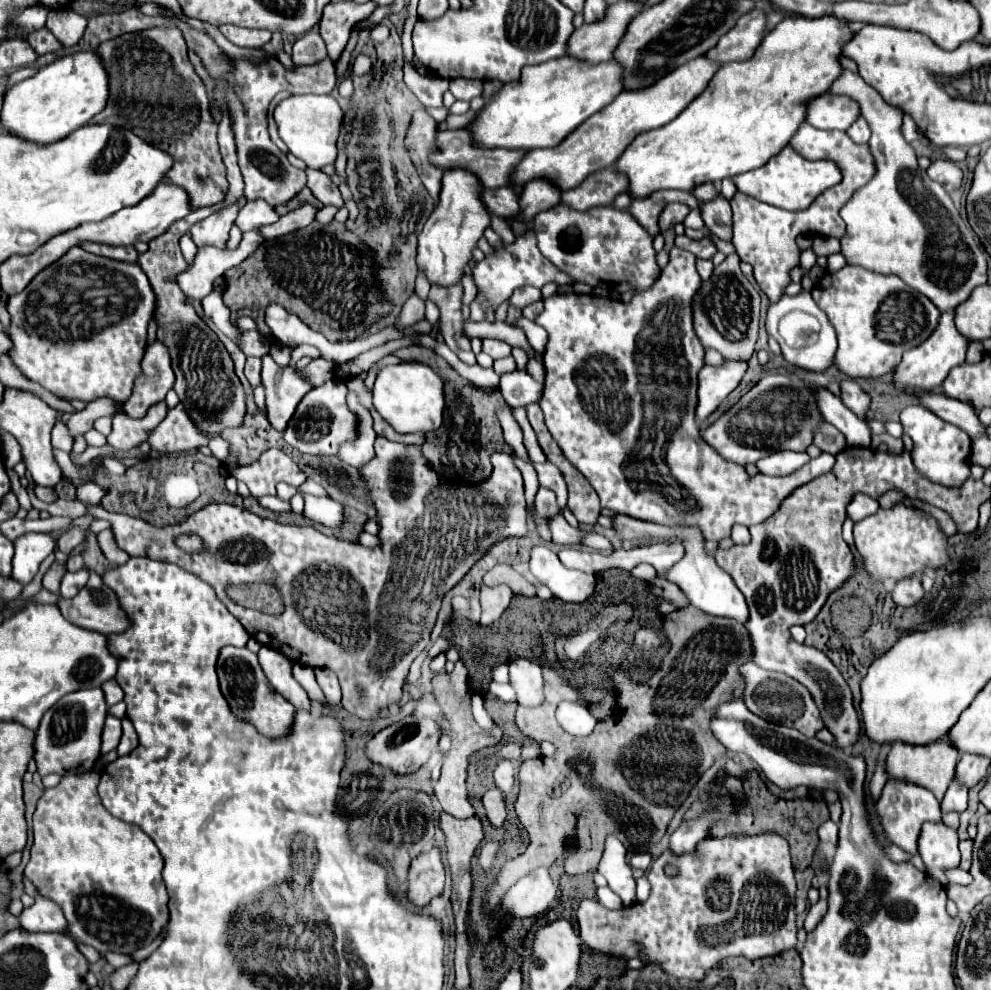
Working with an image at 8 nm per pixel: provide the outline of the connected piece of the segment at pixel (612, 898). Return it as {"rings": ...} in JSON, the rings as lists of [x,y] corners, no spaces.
{"rings":[[[599,887],[596,889],[596,897],[608,909],[620,909],[622,901],[610,887]]]}

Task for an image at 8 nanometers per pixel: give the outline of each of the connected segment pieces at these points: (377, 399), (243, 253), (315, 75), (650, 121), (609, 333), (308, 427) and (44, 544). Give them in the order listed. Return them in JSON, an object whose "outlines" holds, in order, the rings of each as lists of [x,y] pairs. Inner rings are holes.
{"outlines":[[[[404,361],[392,367],[386,367],[378,373],[374,383],[374,407],[378,413],[398,431],[398,433],[414,433],[414,431],[436,431],[442,425],[444,413],[444,385],[442,379],[424,363]]],[[[256,231],[244,233],[240,247],[236,251],[224,251],[218,247],[198,247],[198,253],[192,261],[192,265],[178,275],[178,285],[190,299],[204,299],[210,291],[214,281],[224,275],[230,267],[236,267],[242,259],[246,259],[250,253],[256,251],[256,247],[262,243],[262,237]]],[[[326,57],[316,65],[296,67],[294,71],[288,71],[276,59],[270,59],[260,65],[236,59],[234,65],[236,69],[224,81],[228,81],[228,111],[232,113],[232,125],[234,125],[232,129],[234,129],[236,147],[238,147],[238,165],[242,169],[244,183],[246,183],[244,195],[248,201],[262,199],[272,207],[284,205],[306,187],[306,173],[302,169],[292,167],[286,155],[272,143],[268,135],[268,123],[266,123],[268,105],[272,97],[280,91],[298,93],[298,95],[302,93],[328,95],[336,87],[334,61]]],[[[696,57],[672,73],[664,75],[660,81],[656,81],[650,87],[644,89],[626,89],[622,91],[610,105],[606,105],[602,111],[586,119],[576,131],[572,131],[560,145],[550,149],[532,149],[516,167],[512,175],[512,189],[518,193],[522,191],[522,185],[530,179],[546,177],[560,185],[564,191],[580,185],[588,175],[612,167],[618,157],[624,153],[624,149],[634,141],[636,135],[644,131],[652,131],[656,127],[664,127],[672,119],[676,119],[708,85],[708,81],[714,77],[714,73],[720,69],[718,61],[712,61],[710,57]]],[[[672,247],[672,249],[670,249],[670,261],[668,261],[668,265],[666,265],[666,267],[664,267],[664,269],[662,269],[662,273],[660,273],[660,277],[658,277],[658,279],[656,279],[656,281],[654,281],[654,285],[652,285],[652,287],[650,287],[650,289],[648,289],[648,293],[638,293],[638,295],[634,295],[634,299],[632,299],[632,301],[630,301],[630,303],[624,303],[624,301],[620,301],[620,299],[610,299],[610,297],[600,297],[600,295],[592,295],[592,293],[590,293],[590,295],[578,295],[578,293],[558,293],[558,295],[554,295],[554,297],[550,297],[550,299],[546,299],[546,301],[544,301],[544,311],[542,311],[542,313],[540,313],[540,315],[538,315],[538,317],[536,317],[536,323],[538,323],[538,325],[540,325],[540,327],[544,327],[544,329],[546,329],[546,331],[548,331],[548,345],[546,345],[546,351],[544,351],[544,367],[546,367],[546,383],[544,383],[544,393],[542,393],[542,399],[540,399],[540,405],[542,405],[542,411],[544,411],[544,419],[546,419],[546,427],[548,427],[548,431],[550,431],[550,433],[552,433],[552,437],[554,437],[554,439],[556,439],[556,443],[558,443],[558,445],[560,445],[560,449],[562,449],[562,451],[564,451],[564,455],[566,455],[566,457],[568,457],[568,459],[570,459],[570,461],[572,461],[572,465],[576,465],[576,467],[578,467],[578,469],[580,469],[580,473],[584,473],[584,477],[588,477],[588,481],[592,481],[592,487],[594,487],[594,489],[596,489],[596,493],[598,493],[598,497],[600,497],[600,501],[602,501],[602,507],[606,507],[606,509],[614,509],[614,511],[618,511],[618,513],[624,513],[624,515],[630,515],[630,517],[636,517],[636,519],[644,519],[644,521],[652,521],[652,523],[660,523],[660,525],[672,525],[672,527],[674,527],[674,525],[700,525],[700,529],[702,529],[702,533],[704,533],[704,537],[706,537],[706,539],[710,539],[710,541],[720,541],[720,539],[724,539],[724,537],[730,537],[730,529],[732,529],[732,525],[734,525],[734,523],[742,523],[742,525],[746,525],[746,527],[750,527],[750,525],[756,525],[756,523],[760,523],[760,521],[764,521],[764,519],[768,519],[768,517],[770,517],[770,515],[772,515],[772,513],[774,513],[774,511],[776,511],[776,509],[778,509],[778,505],[780,505],[780,501],[784,501],[784,497],[788,497],[788,495],[790,495],[790,493],[792,493],[792,491],[794,491],[794,489],[796,489],[796,487],[800,487],[800,485],[806,485],[806,483],[808,483],[808,481],[812,481],[812,479],[816,479],[816,477],[820,477],[820,475],[822,475],[822,473],[828,473],[828,471],[830,471],[830,469],[832,469],[832,467],[834,467],[834,463],[836,463],[836,457],[834,457],[834,455],[830,455],[830,453],[822,453],[822,455],[820,455],[820,457],[816,457],[816,459],[812,459],[812,461],[810,461],[810,463],[808,463],[808,465],[804,465],[804,467],[800,467],[800,469],[798,469],[798,471],[796,471],[796,473],[792,473],[792,475],[786,475],[786,477],[770,477],[770,475],[764,475],[764,473],[758,473],[758,475],[756,475],[756,477],[752,477],[752,479],[750,479],[750,477],[748,477],[748,473],[746,473],[746,471],[742,471],[742,467],[740,467],[740,465],[732,465],[732,463],[728,463],[728,461],[726,461],[726,459],[722,459],[722,457],[720,457],[720,455],[718,455],[718,453],[716,453],[716,451],[714,451],[714,449],[712,449],[712,447],[710,447],[710,445],[708,445],[708,443],[706,443],[706,441],[704,441],[704,439],[702,439],[702,435],[700,435],[700,425],[698,425],[698,421],[696,421],[696,415],[694,415],[694,411],[696,411],[696,399],[698,399],[698,395],[696,395],[696,393],[698,393],[698,371],[700,371],[700,369],[702,369],[702,365],[704,365],[704,347],[702,347],[702,345],[700,345],[700,339],[698,339],[698,337],[696,337],[696,333],[694,333],[694,329],[692,329],[692,313],[690,313],[690,311],[692,311],[692,307],[690,307],[690,305],[692,305],[692,295],[694,295],[694,293],[696,293],[696,287],[700,287],[700,275],[698,275],[698,273],[696,273],[696,267],[694,267],[694,261],[696,261],[696,259],[694,259],[694,255],[692,255],[692,253],[688,253],[688,251],[684,251],[684,249],[680,249],[680,247]],[[630,441],[638,441],[638,447],[636,447],[636,451],[632,451],[632,457],[630,457],[630,447],[628,447],[628,445],[630,445]],[[672,479],[674,479],[674,481],[676,481],[676,483],[678,483],[678,487],[680,487],[680,489],[682,489],[682,491],[678,491],[678,493],[680,493],[680,497],[672,497],[672,495],[674,495],[674,481],[672,481]],[[670,487],[672,487],[672,495],[670,495],[670,497],[668,497],[668,495],[666,495],[666,493],[668,493],[668,491],[670,491]]],[[[330,379],[322,387],[312,389],[304,401],[300,401],[288,429],[284,431],[284,441],[298,449],[302,455],[334,455],[338,447],[354,437],[356,417],[346,407],[346,385],[342,381]]],[[[28,533],[14,543],[16,553],[12,559],[12,579],[28,585],[38,573],[40,563],[54,551],[54,539],[46,533]]]]}

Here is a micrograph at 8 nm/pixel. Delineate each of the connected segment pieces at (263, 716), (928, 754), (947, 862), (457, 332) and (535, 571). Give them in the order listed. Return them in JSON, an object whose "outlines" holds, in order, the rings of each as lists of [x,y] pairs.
{"outlines":[[[[234,647],[234,649],[230,649],[228,659],[218,659],[216,669],[226,669],[226,677],[220,679],[220,689],[236,715],[242,715],[244,719],[252,721],[254,727],[262,735],[268,735],[268,737],[280,737],[288,731],[296,709],[280,693],[276,693],[276,689],[270,685],[270,681],[266,679],[264,671],[258,663],[256,653],[252,653],[246,647],[240,647],[240,649]]],[[[944,739],[926,743],[926,745],[910,745],[910,743],[902,743],[896,741],[892,743],[892,749],[886,757],[886,767],[888,767],[888,775],[890,777],[908,777],[908,781],[916,781],[916,785],[924,785],[926,789],[930,789],[938,801],[942,801],[954,773],[956,773],[956,763],[960,759],[958,749]]],[[[924,823],[918,837],[918,853],[928,867],[930,877],[936,877],[942,885],[948,883],[944,869],[960,863],[958,833],[956,829],[940,823]]],[[[458,281],[452,287],[432,285],[428,295],[440,307],[440,329],[446,345],[464,361],[474,365],[476,357],[470,347],[470,339],[464,333],[462,317],[462,283]]],[[[546,545],[532,549],[530,571],[538,583],[546,585],[552,595],[562,601],[582,603],[594,593],[594,575],[566,569],[560,563],[558,555]]]]}

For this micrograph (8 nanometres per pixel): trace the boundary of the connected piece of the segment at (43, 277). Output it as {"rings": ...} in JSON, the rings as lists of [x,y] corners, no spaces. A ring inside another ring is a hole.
{"rings":[[[70,253],[68,259],[62,257],[54,265],[64,281],[64,289],[60,287],[64,291],[60,293],[62,305],[56,303],[56,291],[52,291],[56,281],[50,279],[50,267],[40,271],[22,293],[8,299],[8,313],[12,315],[10,339],[14,343],[12,361],[30,381],[40,383],[58,397],[92,401],[110,395],[124,403],[132,393],[134,379],[140,375],[146,331],[154,311],[154,293],[144,271],[136,263],[88,253],[88,281],[72,283],[68,279],[74,275]],[[82,287],[88,287],[88,303],[80,303]]]}

